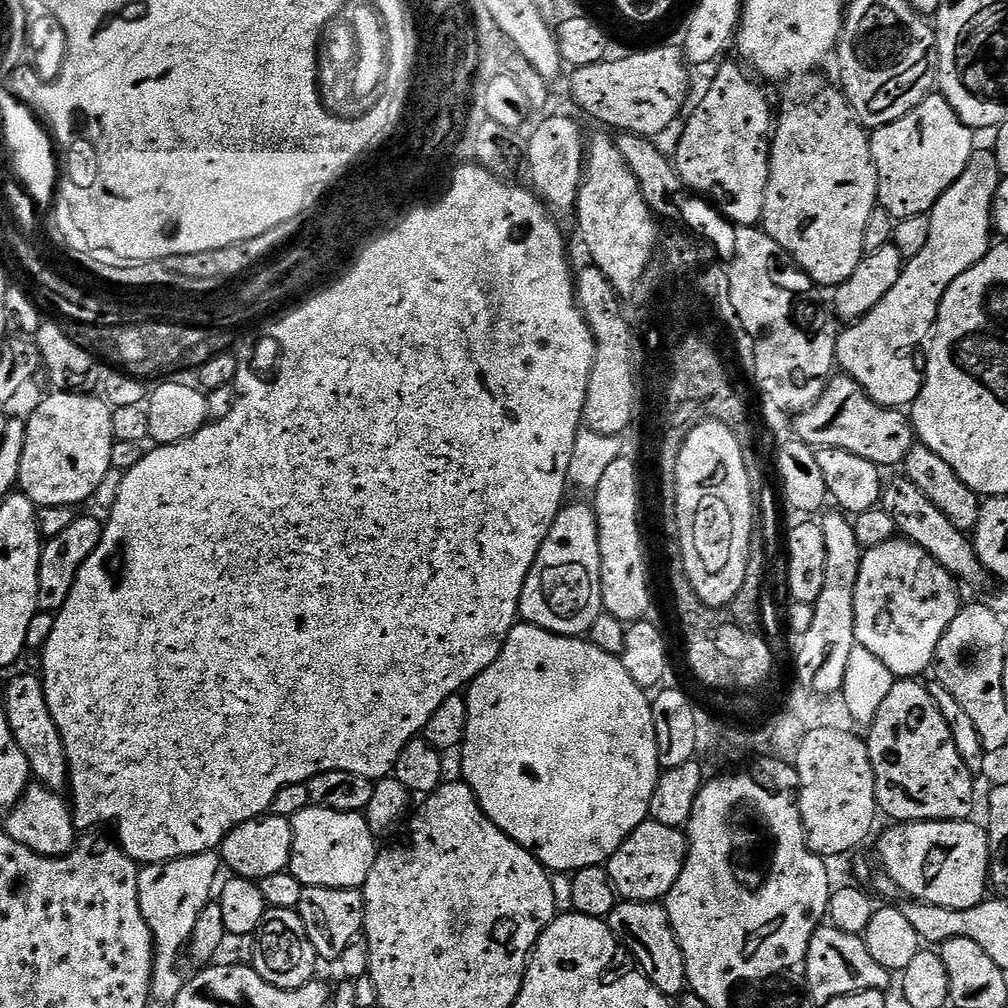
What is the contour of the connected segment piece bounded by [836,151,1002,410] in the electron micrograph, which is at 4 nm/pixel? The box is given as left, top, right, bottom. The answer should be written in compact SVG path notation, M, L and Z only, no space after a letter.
M977 151L966 170L962 170L958 179L944 191L942 198L938 198L938 202L932 207L930 239L914 259L905 263L898 282L894 282L894 290L887 292L882 302L874 306L874 310L870 310L861 320L849 323L841 331L836 343L837 365L847 375L853 376L868 396L884 408L904 410L915 404L920 396L920 391L924 388L925 373L922 371L922 360L916 355L919 354L920 347L923 344L925 347L926 341L933 335L940 313L940 303L946 290L950 290L953 282L962 274L966 274L966 270L982 262L984 255L993 247L994 209L1001 179L1002 173L995 155L991 151Z

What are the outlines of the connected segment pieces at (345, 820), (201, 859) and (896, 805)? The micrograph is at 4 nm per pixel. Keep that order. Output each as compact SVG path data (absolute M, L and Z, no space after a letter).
M309 806L292 821L292 863L290 871L305 888L363 889L376 861L377 833L370 830L367 815Z
M211 851L141 867L138 902L152 931L154 945L151 999L161 1000L164 1006L171 1005L178 998L180 987L184 984L185 977L180 976L180 951L189 947L194 934L194 922L198 922L203 908L210 902L208 891L217 887L216 864L218 868L217 853Z
M916 678L897 679L895 686L886 694L886 702L878 710L878 714L870 721L872 728L866 735L868 753L872 758L872 769L876 774L876 802L881 813L884 812L889 816L892 822L915 822L917 820L966 820L973 814L972 807L976 804L976 784L972 781L974 776L973 769L969 768L966 761L963 760L962 754L959 753L958 746L955 744L955 736L952 733L952 725L943 717L942 710L936 704L936 700L927 687L925 689L920 685L921 681Z

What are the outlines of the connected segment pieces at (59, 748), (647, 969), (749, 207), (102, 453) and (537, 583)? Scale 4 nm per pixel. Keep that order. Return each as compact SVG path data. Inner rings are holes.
M39 675L14 677L8 684L8 693L2 700L2 707L8 711L10 730L20 744L22 754L26 754L28 765L32 767L33 777L45 788L63 793L70 784L68 759L62 742L62 734L46 702L43 679Z
M624 900L617 903L616 909L607 916L617 941L632 951L637 960L639 971L647 976L663 996L676 998L688 988L688 971L678 938L672 929L667 907L660 902L647 900Z
M723 64L680 136L674 165L684 186L711 201L725 219L737 226L756 226L764 218L774 112L772 116L767 94L743 67Z
M56 390L53 393L33 410L32 417L27 417L18 488L40 508L72 508L76 504L86 503L88 499L91 501L107 471L112 468L112 408L99 395L84 396L88 394L80 390Z
M565 503L558 518L554 518L554 526L550 526L550 534L546 534L546 542L542 542L542 550L526 578L520 616L547 632L580 638L603 611L600 527L595 507Z

